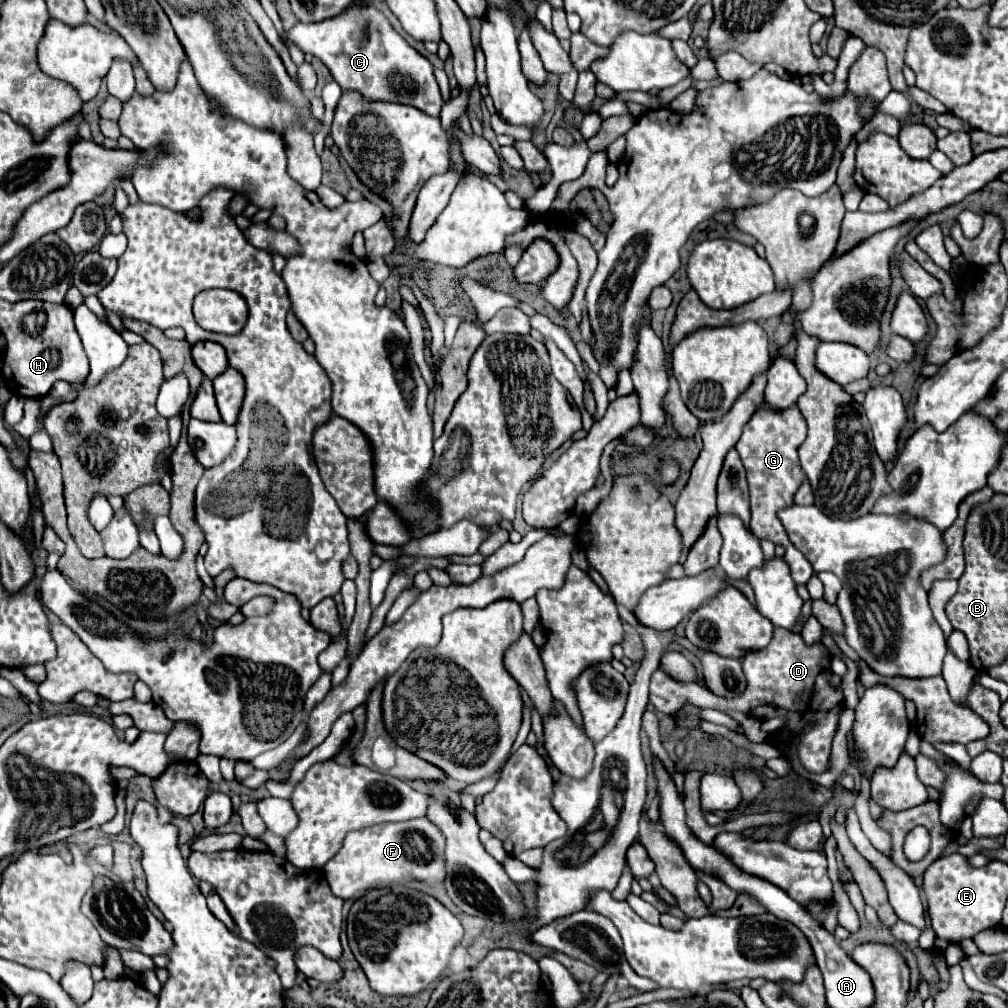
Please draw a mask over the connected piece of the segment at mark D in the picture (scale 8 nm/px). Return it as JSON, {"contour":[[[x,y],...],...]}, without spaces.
{"contour":[[[774,629],[774,637],[768,647],[760,651],[752,651],[744,657],[742,667],[748,679],[748,687],[740,697],[722,699],[712,695],[706,687],[698,683],[672,683],[664,671],[654,671],[650,681],[650,703],[656,711],[672,715],[684,703],[694,703],[696,707],[710,707],[718,711],[740,711],[750,717],[764,719],[784,719],[784,727],[772,733],[770,743],[780,751],[780,757],[792,761],[792,735],[798,737],[796,755],[800,765],[810,773],[822,773],[828,765],[830,743],[838,731],[840,713],[844,711],[844,693],[842,685],[832,685],[832,669],[830,661],[826,661],[828,649],[822,641],[806,645],[800,633],[790,629]]]}

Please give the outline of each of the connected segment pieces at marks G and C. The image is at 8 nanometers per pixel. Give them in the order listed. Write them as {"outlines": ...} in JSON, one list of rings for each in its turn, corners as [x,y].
{"outlines":[[[[796,405],[782,413],[772,413],[761,409],[754,414],[744,426],[740,441],[736,443],[736,449],[740,453],[740,459],[748,475],[750,503],[752,503],[750,527],[752,527],[752,533],[760,541],[772,541],[774,545],[780,545],[786,549],[784,561],[790,567],[794,583],[800,585],[800,583],[806,583],[814,575],[814,569],[806,561],[806,557],[798,549],[794,549],[794,545],[790,543],[786,529],[782,527],[782,521],[778,519],[778,511],[794,503],[794,493],[806,481],[806,473],[802,471],[800,459],[798,459],[798,447],[806,439],[806,421],[802,419],[802,413],[798,411]]],[[[350,5],[346,13],[322,23],[296,23],[286,31],[282,43],[296,45],[302,53],[312,53],[330,69],[334,81],[346,91],[356,89],[366,99],[384,99],[418,107],[420,111],[438,117],[444,105],[438,83],[434,79],[432,63],[412,49],[402,39],[390,21],[372,5]]]]}

